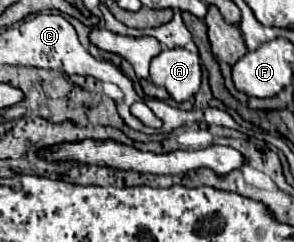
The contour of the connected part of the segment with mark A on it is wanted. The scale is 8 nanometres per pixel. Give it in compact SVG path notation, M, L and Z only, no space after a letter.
M165 49L151 61L151 81L165 87L177 103L191 99L199 91L201 77L199 55L187 49Z

